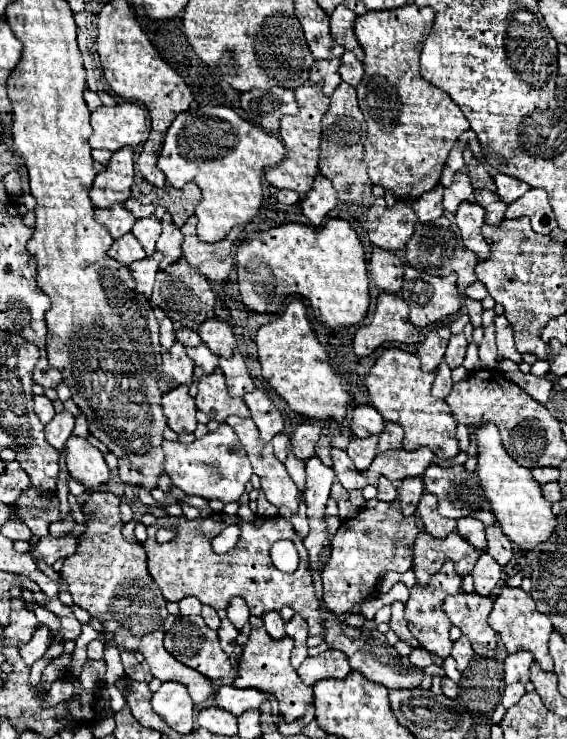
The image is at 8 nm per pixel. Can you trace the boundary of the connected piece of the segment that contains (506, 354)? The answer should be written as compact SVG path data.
M497 316L495 318L495 328L497 328L497 350L499 350L499 356L519 364L521 362L521 354L515 350L513 330L511 330L507 318L505 316Z

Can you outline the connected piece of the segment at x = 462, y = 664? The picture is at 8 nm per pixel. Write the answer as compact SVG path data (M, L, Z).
M461 636L461 638L453 644L451 656L455 658L459 672L463 672L463 670L469 666L469 660L473 658L473 648L471 648L471 644L469 644L469 640L467 640L465 636Z

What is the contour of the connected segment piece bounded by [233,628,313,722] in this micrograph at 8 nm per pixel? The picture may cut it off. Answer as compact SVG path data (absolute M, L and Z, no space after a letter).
M263 628L251 630L247 644L243 646L237 676L233 680L235 688L259 688L263 692L273 694L279 702L279 714L283 716L285 722L301 718L305 714L305 708L313 700L313 690L309 686L303 686L303 682L297 678L297 672L289 664L291 650L293 650L291 638L285 636L283 640L271 640Z

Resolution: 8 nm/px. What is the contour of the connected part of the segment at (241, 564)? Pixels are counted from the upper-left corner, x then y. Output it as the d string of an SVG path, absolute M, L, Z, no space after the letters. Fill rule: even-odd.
M211 514L211 516L199 516L195 520L187 520L185 516L169 516L169 518L159 518L155 524L147 526L149 540L143 544L149 560L149 574L161 588L165 600L169 602L179 602L185 596L195 596L203 604L215 608L215 610L225 610L229 604L229 598L241 596L247 600L251 614L261 616L263 612L269 610L281 610L283 606L291 606L299 616L309 622L309 634L311 636L321 636L323 634L323 618L319 614L319 602L313 594L313 582L307 570L307 548L303 546L303 540L299 540L293 532L291 522L285 518L255 518L255 520L241 520L239 516L223 516ZM237 524L241 528L239 540L233 550L225 554L215 554L211 548L211 540L223 532L225 526ZM157 528L177 528L177 536L167 542L159 544L155 540ZM277 540L293 540L297 552L299 552L299 566L293 574L279 572L269 556L269 550L273 542Z

